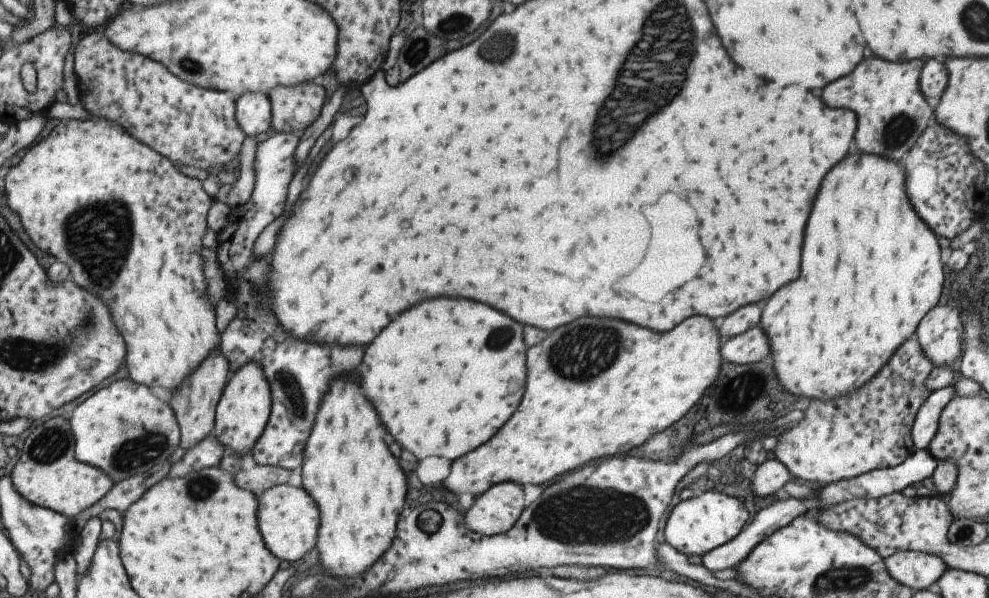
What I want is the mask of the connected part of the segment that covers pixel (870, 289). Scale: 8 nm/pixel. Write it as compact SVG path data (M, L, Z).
M849 154L845 160L825 176L821 182L821 188L815 196L809 220L805 224L805 236L801 244L801 274L793 284L787 284L785 288L779 288L763 306L761 312L761 330L765 332L769 340L769 352L773 360L773 374L779 380L779 386L795 396L805 398L817 398L817 400L835 400L839 396L847 396L849 392L857 390L861 384L869 382L893 356L897 346L905 342L913 332L917 330L920 320L939 302L940 290L943 290L943 264L941 264L941 251L937 238L927 228L927 224L915 216L915 212L909 208L905 190L903 190L903 176L897 164L889 160L881 160L877 156L861 156L861 154Z

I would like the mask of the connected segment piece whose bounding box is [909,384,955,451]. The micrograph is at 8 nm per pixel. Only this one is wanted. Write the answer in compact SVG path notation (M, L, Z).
M947 385L945 388L935 390L923 400L920 409L915 414L915 420L911 424L909 430L909 438L911 438L911 446L916 450L925 450L931 442L931 438L935 436L938 426L938 418L941 409L951 398L955 396L955 388L953 385Z

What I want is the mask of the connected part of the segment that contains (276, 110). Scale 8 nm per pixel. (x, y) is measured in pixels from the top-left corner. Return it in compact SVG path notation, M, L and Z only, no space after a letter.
M313 82L273 88L266 96L270 102L270 125L276 133L301 132L301 128L307 128L319 116L325 104L323 88Z

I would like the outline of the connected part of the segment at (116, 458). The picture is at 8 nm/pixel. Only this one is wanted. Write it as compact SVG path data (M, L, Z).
M131 379L115 380L85 398L69 416L75 460L99 468L114 484L161 464L177 447L180 430L172 408Z

